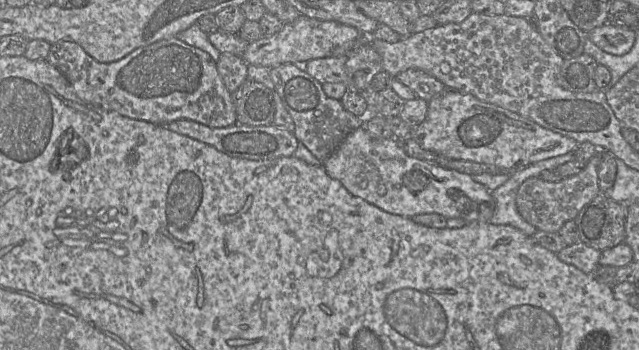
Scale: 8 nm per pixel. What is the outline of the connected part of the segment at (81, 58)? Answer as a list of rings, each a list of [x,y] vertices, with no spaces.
[[[177,37],[142,46],[124,58],[103,63],[73,41],[52,44],[46,61],[70,83],[85,103],[107,112],[157,125],[188,119],[209,127],[227,127],[237,122],[231,93],[211,56]]]

